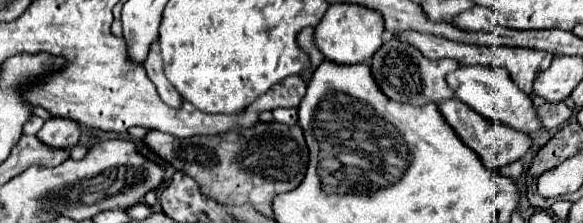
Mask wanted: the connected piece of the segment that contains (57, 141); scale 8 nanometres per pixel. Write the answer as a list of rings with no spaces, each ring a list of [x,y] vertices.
[[[51,117],[49,121],[45,121],[37,137],[51,147],[73,147],[79,143],[81,125],[73,119]]]

